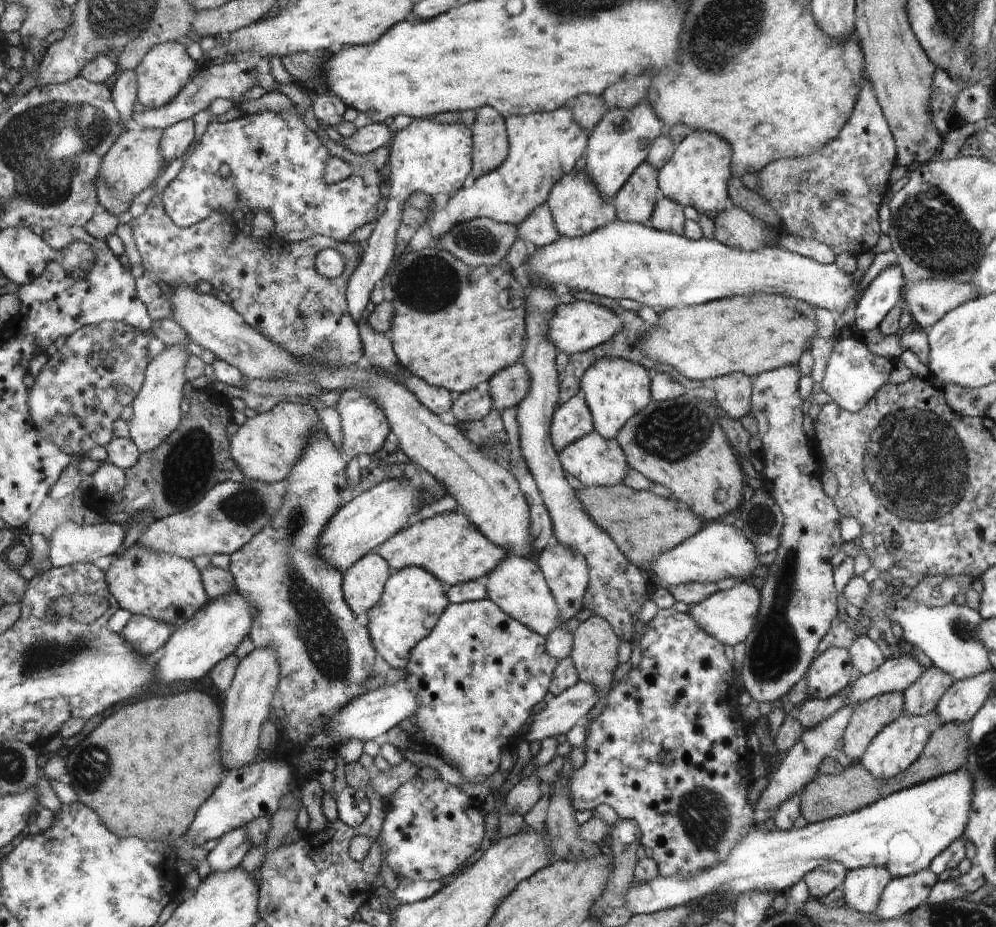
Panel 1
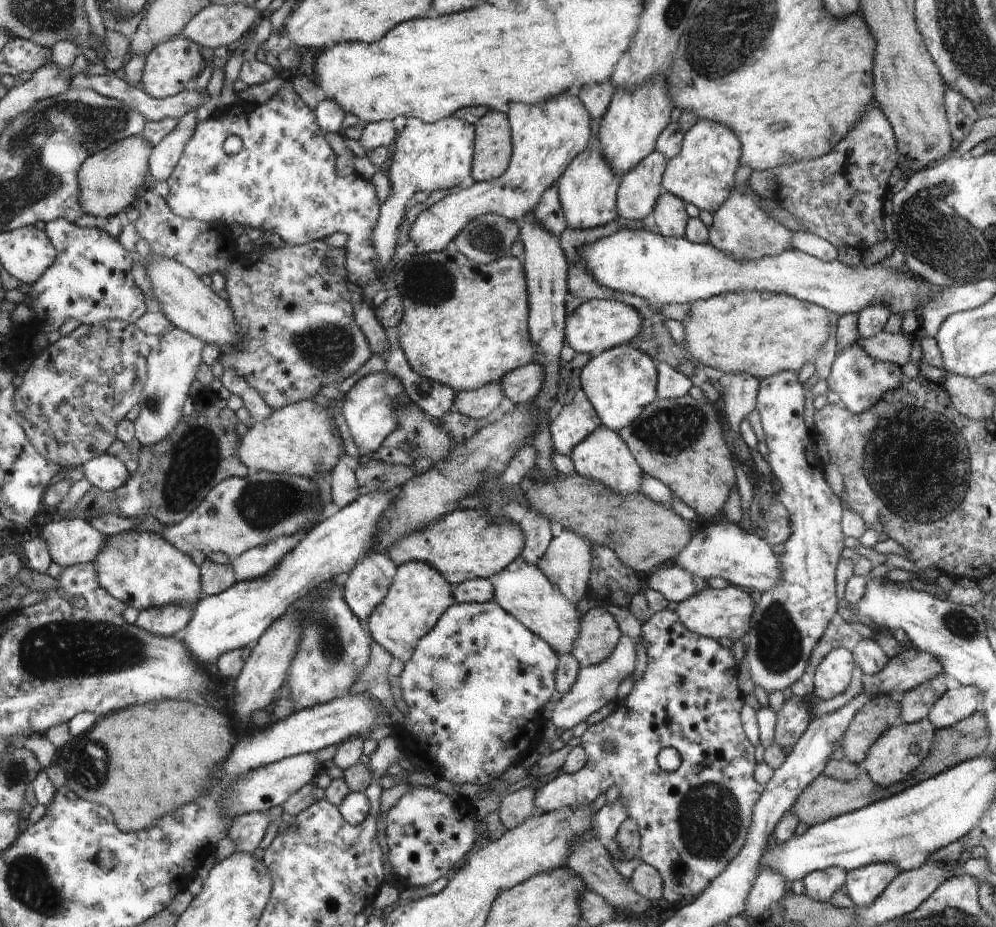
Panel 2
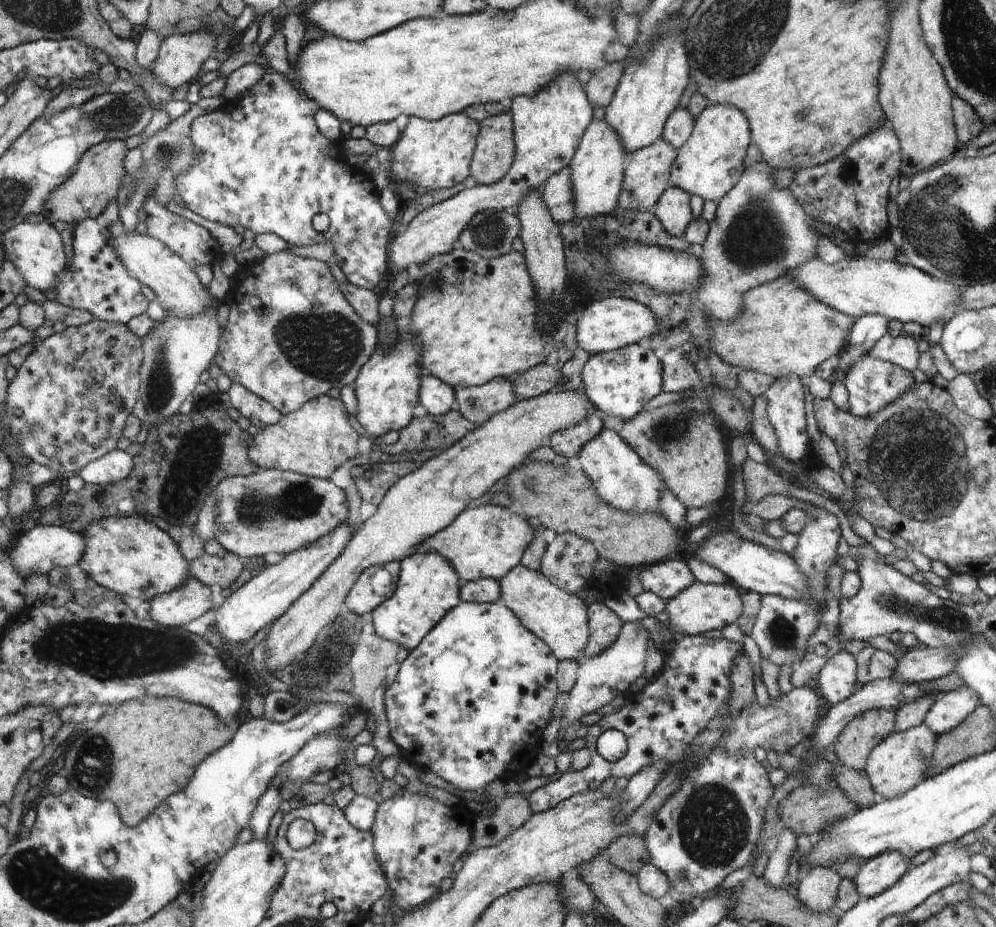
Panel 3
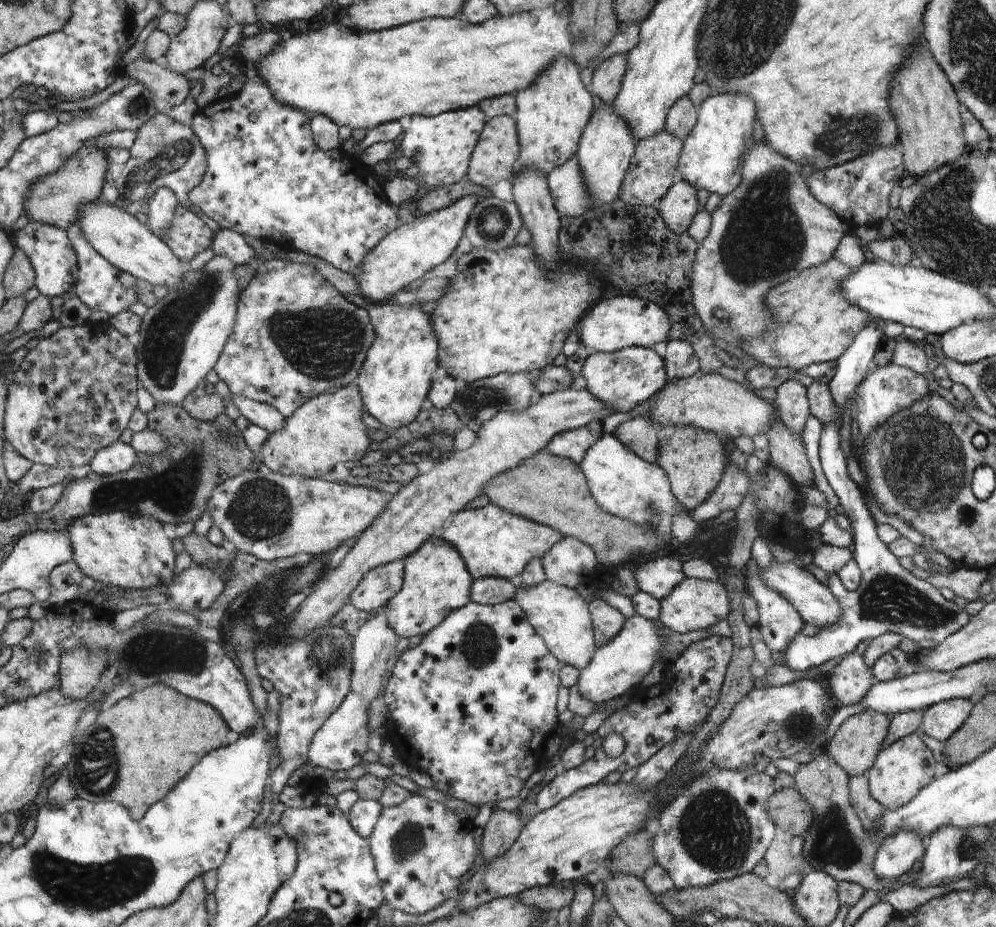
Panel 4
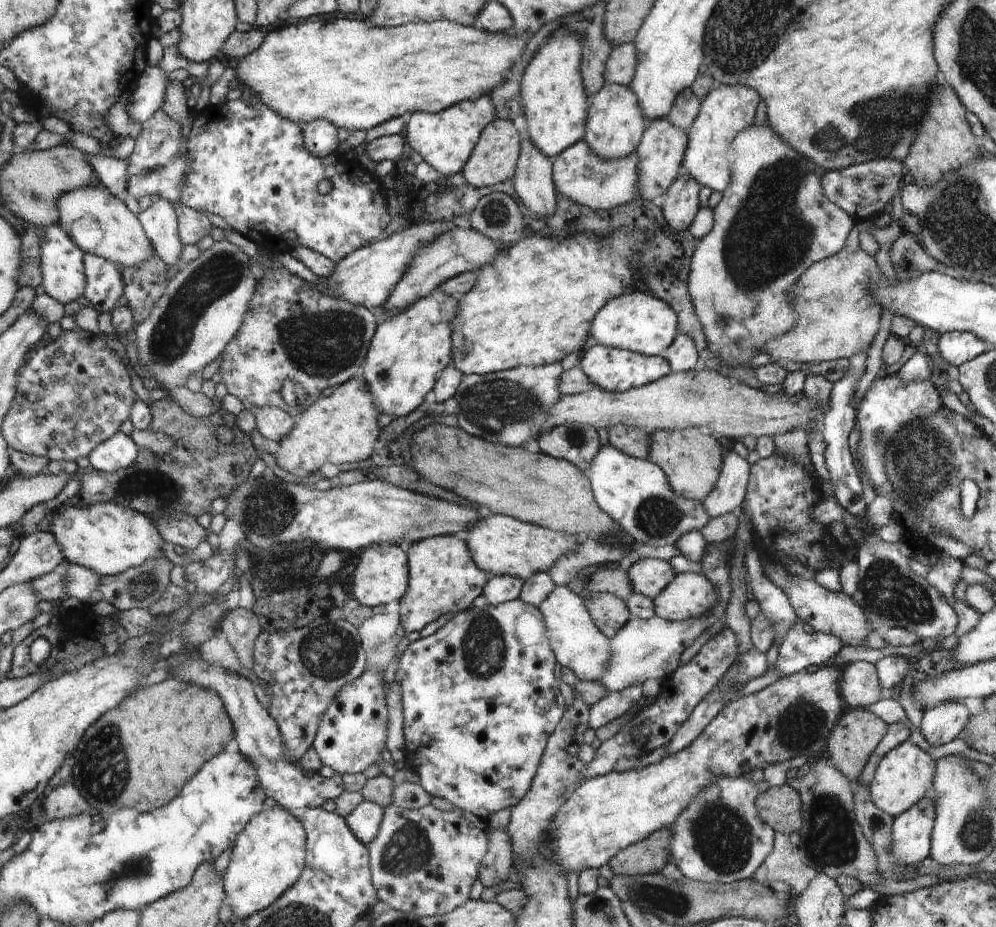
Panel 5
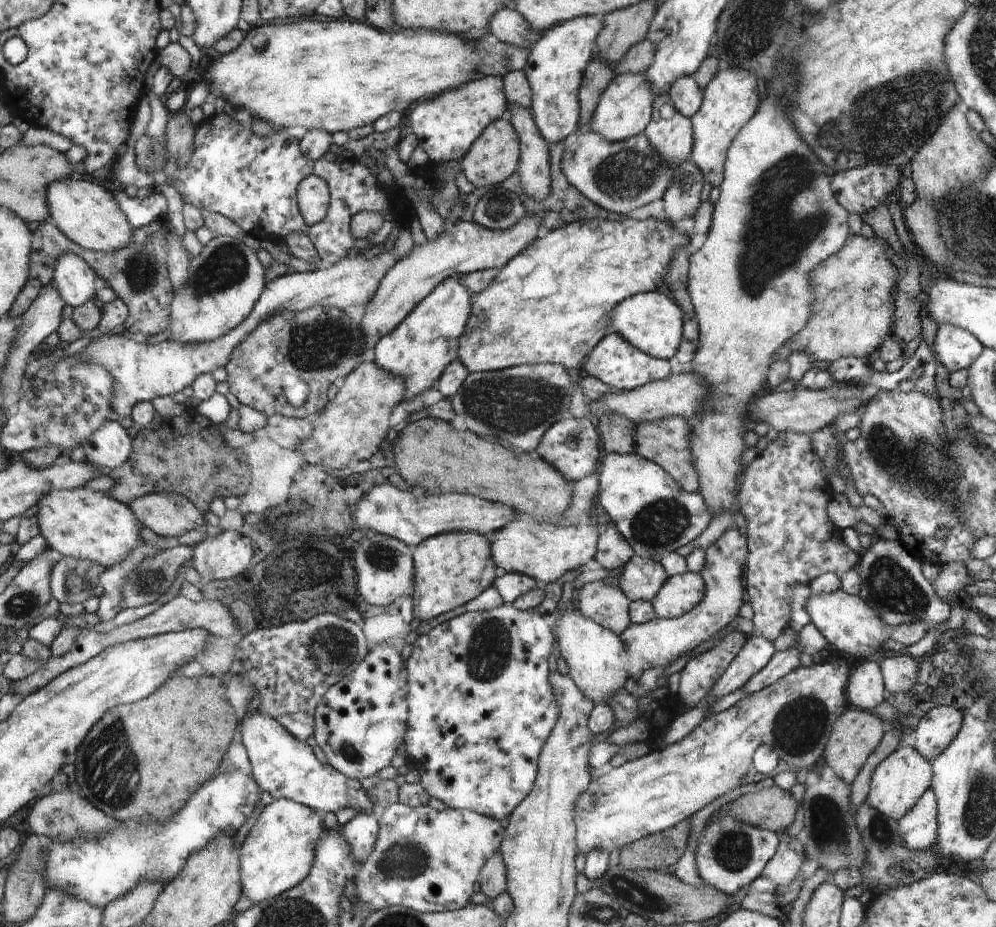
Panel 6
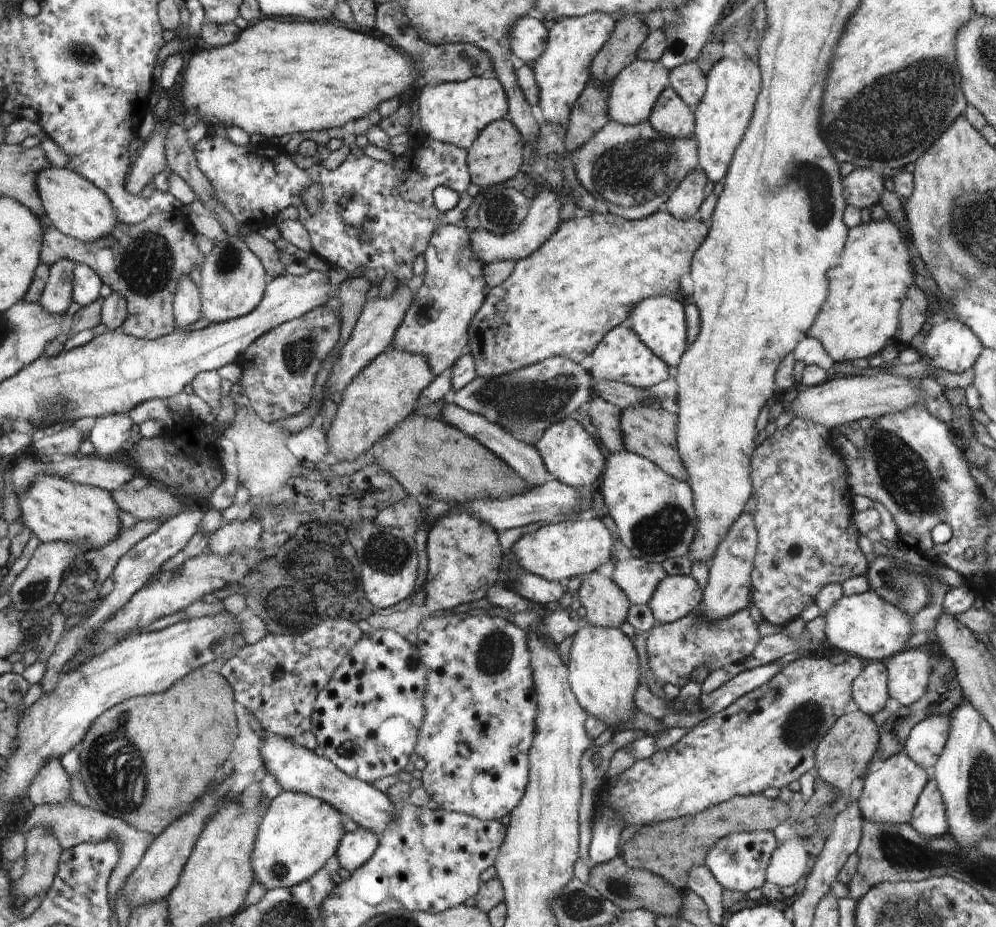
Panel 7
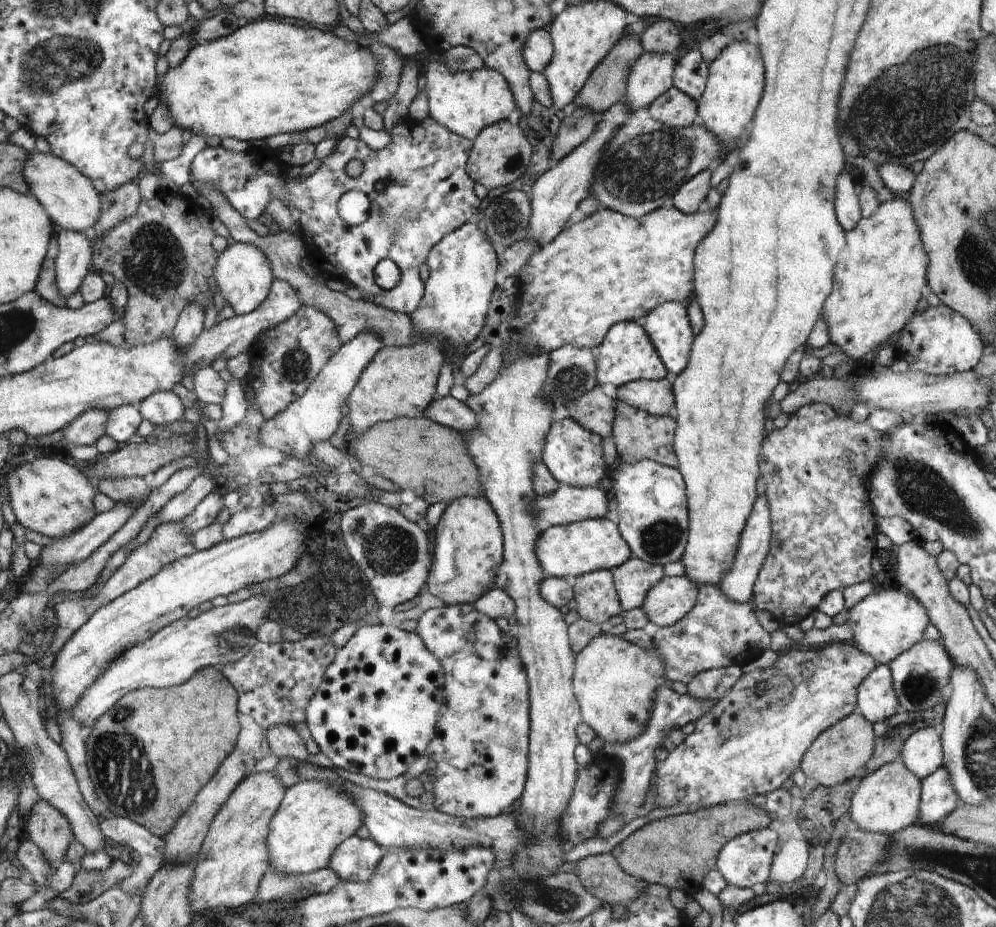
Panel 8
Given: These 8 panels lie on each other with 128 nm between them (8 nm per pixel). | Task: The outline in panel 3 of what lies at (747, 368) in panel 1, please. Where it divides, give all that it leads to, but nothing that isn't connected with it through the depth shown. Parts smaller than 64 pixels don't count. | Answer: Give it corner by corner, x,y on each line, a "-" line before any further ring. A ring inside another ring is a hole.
784,276
766,285
757,286
756,289
750,289
745,295
743,314
735,323
723,325
708,319
708,325
713,330
712,339
702,341
702,344
710,345
723,361
732,366
744,366
745,369
760,371
776,378
788,374
797,377
810,376
817,372
822,362
841,352
855,322
856,318
823,303
810,291
801,287
794,277

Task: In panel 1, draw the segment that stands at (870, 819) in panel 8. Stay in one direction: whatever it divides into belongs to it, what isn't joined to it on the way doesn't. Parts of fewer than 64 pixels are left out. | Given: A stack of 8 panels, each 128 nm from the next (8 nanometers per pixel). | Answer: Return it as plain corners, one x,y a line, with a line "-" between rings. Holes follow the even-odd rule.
904,714
886,728
882,729
872,744
866,749
864,756
858,761
874,779
893,779
902,774
916,762
925,750
932,736
932,723
927,716
909,717

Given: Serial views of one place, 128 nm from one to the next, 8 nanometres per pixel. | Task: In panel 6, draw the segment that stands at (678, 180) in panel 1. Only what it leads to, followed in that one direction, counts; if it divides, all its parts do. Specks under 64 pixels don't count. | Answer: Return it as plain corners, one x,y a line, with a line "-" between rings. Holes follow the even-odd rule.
728,67
719,70
703,90
703,101
694,116
693,150
691,160
712,186
720,186
723,181
727,150
738,131
744,126
760,106
762,85
752,71
742,67

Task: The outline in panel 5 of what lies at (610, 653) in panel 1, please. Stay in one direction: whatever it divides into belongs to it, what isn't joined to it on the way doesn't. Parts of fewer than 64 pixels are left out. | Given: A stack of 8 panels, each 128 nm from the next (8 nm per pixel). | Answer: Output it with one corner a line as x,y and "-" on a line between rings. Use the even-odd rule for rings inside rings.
594,592
584,601
598,628
610,639
629,622
629,608
626,608
626,604
618,595

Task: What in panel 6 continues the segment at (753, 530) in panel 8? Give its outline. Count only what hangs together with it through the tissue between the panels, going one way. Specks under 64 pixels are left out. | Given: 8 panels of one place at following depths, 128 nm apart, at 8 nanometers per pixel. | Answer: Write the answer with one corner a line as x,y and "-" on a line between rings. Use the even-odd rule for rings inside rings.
732,524
732,527
727,528
727,531
705,550
705,565
700,572
705,581
705,598
696,608
673,619
655,616
647,623
629,626
629,629
619,636
631,660
630,676
643,672
652,665
666,668
680,654
690,652
708,638
712,639
718,630
726,628
734,617
740,614
741,606
746,600
740,578
742,566
749,558
747,540
748,536
743,535
741,530

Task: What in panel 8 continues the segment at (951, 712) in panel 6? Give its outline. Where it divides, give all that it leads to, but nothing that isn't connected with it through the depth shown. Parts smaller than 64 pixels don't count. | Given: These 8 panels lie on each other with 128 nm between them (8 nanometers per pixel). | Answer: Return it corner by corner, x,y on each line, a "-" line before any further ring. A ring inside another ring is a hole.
926,727
913,732
904,743
900,761
924,782
943,766
943,750
938,728

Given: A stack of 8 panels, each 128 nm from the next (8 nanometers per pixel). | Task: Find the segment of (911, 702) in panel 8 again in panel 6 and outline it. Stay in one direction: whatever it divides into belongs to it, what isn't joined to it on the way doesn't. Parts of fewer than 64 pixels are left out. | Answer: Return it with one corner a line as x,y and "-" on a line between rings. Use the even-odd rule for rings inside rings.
905,652
901,656
890,656
881,662
881,670
885,676
886,690
901,699
916,686
918,662

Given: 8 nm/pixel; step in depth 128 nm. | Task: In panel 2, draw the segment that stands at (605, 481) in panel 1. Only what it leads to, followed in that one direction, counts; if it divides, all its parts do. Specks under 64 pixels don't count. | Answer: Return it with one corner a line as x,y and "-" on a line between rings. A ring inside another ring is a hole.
602,425
578,444
569,456
578,474
601,482
623,495
642,493
643,479
648,475
645,474
645,470
639,465
624,439
616,431

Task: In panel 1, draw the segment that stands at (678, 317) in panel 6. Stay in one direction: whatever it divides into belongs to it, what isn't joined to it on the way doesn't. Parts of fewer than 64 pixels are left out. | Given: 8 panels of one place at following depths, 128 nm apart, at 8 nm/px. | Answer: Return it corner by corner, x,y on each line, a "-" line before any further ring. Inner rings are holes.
575,301
573,304
561,304
558,316
551,319
549,325
549,339
568,354
583,353
594,347
612,341
614,336
623,330
620,316
608,307
588,301

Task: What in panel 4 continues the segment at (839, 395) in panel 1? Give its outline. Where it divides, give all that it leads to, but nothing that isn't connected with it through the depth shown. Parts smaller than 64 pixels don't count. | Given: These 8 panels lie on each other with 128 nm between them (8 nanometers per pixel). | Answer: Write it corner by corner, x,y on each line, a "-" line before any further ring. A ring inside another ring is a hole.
890,362
878,367
856,387
856,416
859,430
868,437
876,429
888,423
902,409
910,409
916,402
928,397
928,382
923,374

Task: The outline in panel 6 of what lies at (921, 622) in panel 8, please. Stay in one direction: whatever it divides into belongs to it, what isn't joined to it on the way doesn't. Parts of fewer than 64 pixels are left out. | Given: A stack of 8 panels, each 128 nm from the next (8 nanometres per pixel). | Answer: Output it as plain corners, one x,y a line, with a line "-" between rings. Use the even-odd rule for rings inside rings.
841,588
830,594
811,594
807,610
820,634
824,635
829,644
832,644
840,652
846,652
848,656
866,658
880,649
882,650
882,642
891,639
888,633
884,633
884,626
888,624
883,621
883,618
868,606
860,595
848,594

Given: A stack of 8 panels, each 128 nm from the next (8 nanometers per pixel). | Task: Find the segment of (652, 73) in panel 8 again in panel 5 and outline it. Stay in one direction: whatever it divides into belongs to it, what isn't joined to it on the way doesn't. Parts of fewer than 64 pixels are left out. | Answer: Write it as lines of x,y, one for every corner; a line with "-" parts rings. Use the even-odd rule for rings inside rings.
606,83
590,100
588,120
583,138
601,157
617,159
634,152
641,142
643,132
649,127
649,119
639,103
637,94
628,85

